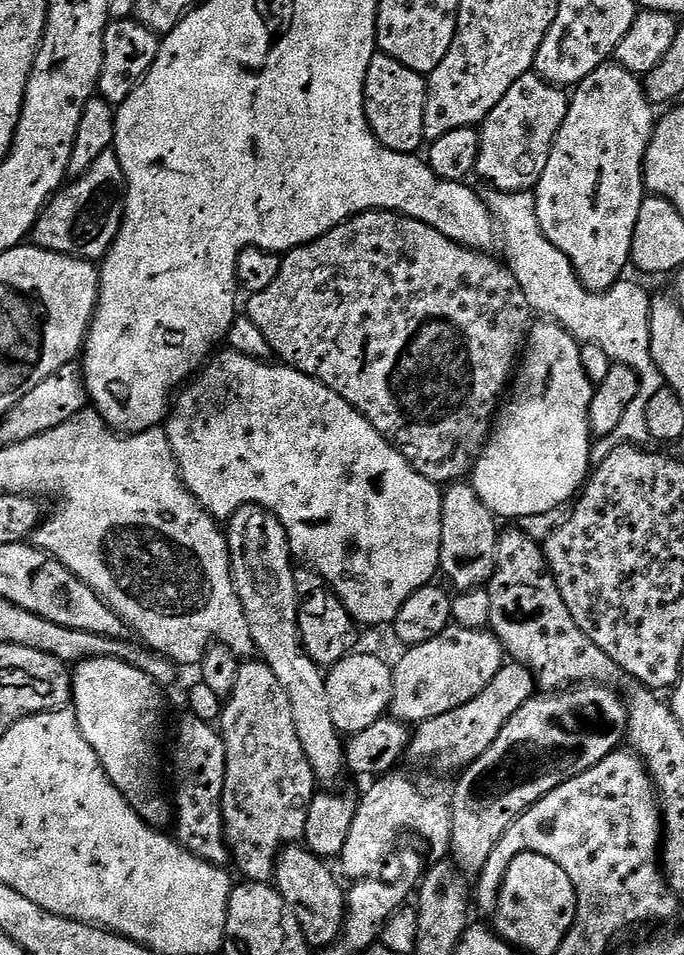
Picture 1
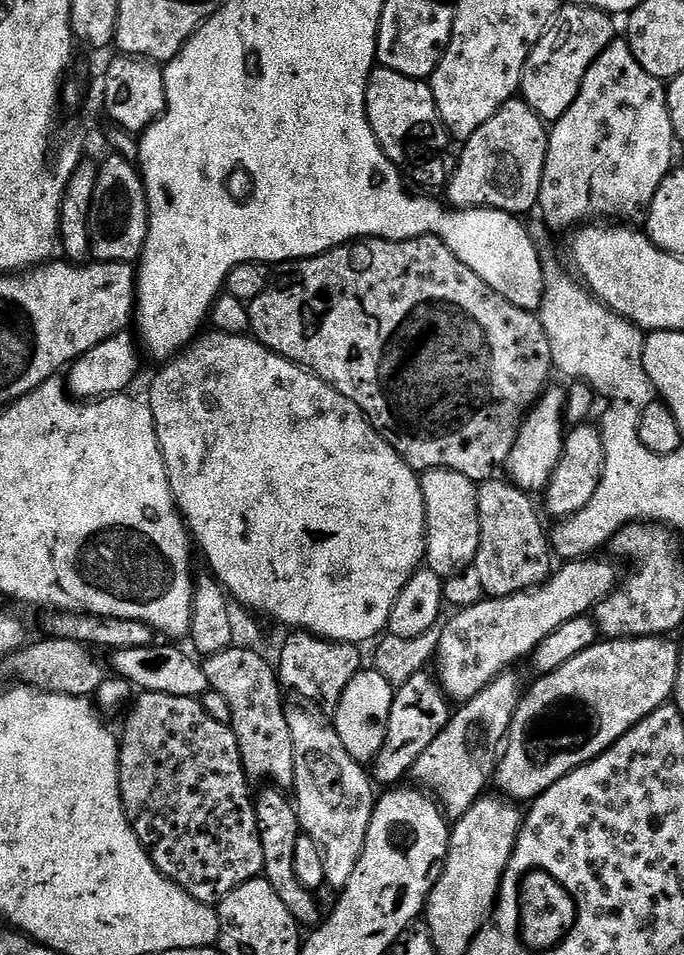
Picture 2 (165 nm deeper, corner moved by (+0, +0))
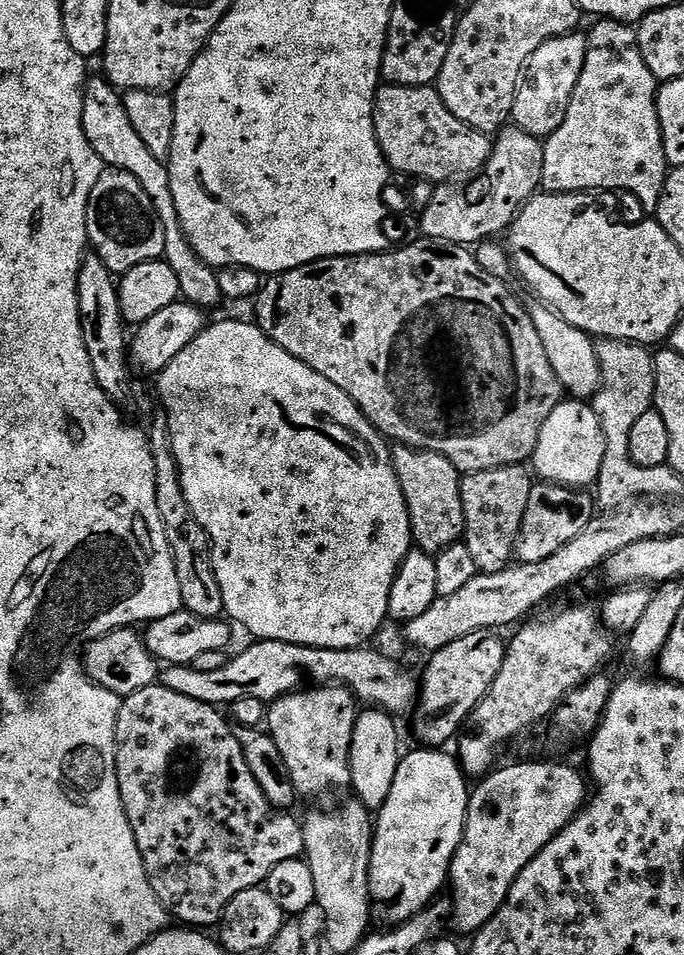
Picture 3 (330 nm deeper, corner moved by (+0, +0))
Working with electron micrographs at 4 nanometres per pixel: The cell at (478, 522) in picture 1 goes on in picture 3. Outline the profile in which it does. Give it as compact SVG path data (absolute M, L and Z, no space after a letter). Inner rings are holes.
M396 446L391 449L392 465L398 474L402 494L410 514L412 543L424 552L437 553L457 543L464 535L462 510L462 473L442 454L423 452L421 448Z

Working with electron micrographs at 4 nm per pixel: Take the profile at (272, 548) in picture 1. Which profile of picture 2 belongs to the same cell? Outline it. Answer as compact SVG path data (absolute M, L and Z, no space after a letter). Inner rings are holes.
M288 712L288 725L290 726L290 734L294 742L294 782L292 788L294 795L294 803L296 806L296 813L300 819L300 831L303 835L310 837L318 846L318 850L322 854L322 866L326 870L325 885L330 889L342 890L350 882L350 874L354 874L354 866L358 866L358 858L362 858L362 850L366 846L366 830L370 826L370 818L372 811L376 805L378 796L377 793L372 793L374 789L373 781L370 779L369 773L366 771L365 765L360 764L354 758L350 758L350 754L346 754L346 746L342 746L342 738L338 738L335 727L328 726L328 728L320 728L320 720L316 716L307 716L304 712Z

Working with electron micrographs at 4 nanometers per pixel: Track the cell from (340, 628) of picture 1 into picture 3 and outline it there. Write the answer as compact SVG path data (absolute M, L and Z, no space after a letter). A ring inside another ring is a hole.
M312 686L309 688L312 688L309 692L297 690L271 701L266 721L266 731L274 738L274 746L282 750L286 770L290 770L290 778L301 797L320 796L323 792L330 791L331 788L347 789L351 785L350 742L358 715L358 701L347 688L343 686Z

